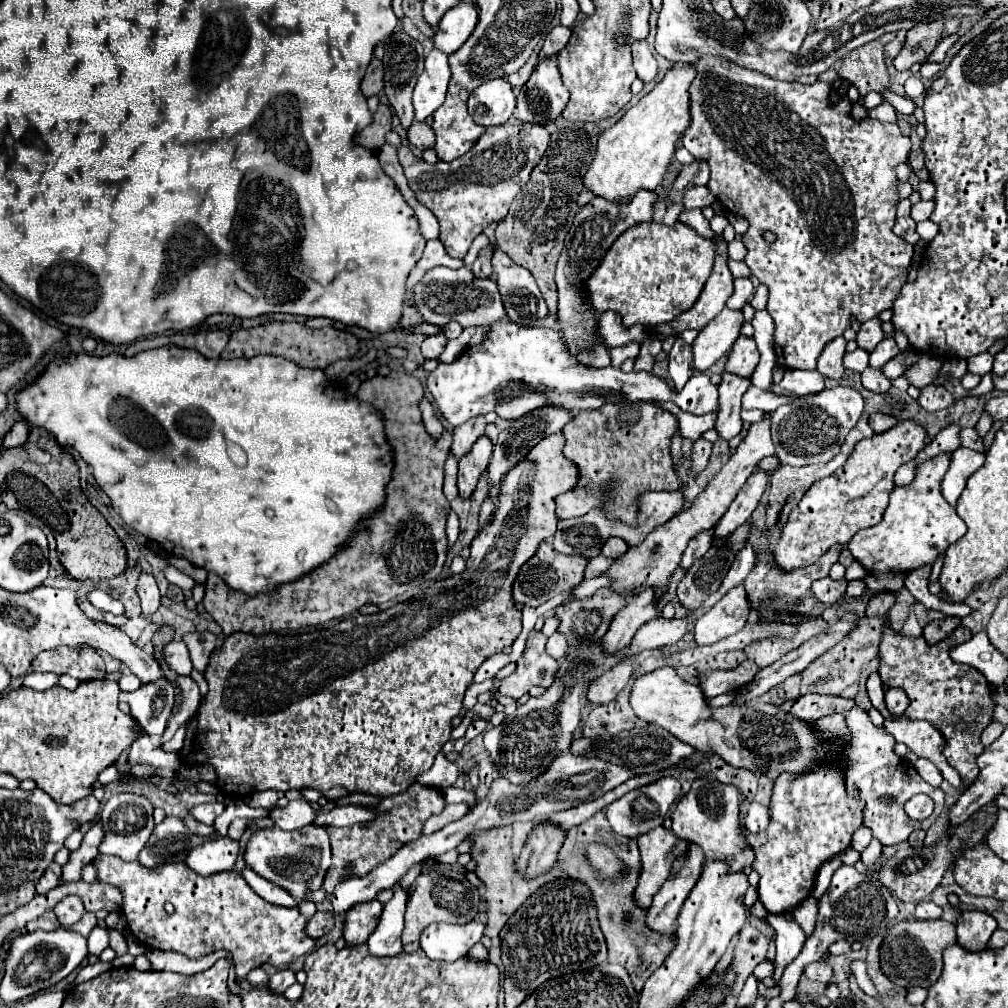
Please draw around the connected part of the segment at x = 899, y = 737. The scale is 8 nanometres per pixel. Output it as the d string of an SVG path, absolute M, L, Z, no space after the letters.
M900 715L886 719L884 729L892 733L898 743L904 743L912 753L932 761L940 769L944 781L956 787L956 769L950 767L942 755L944 739L940 731L936 731L928 721L910 721L904 715Z

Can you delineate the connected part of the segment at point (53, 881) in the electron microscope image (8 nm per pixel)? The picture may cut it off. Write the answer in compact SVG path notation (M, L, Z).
M52 863L52 865L44 871L44 875L38 879L36 891L38 891L38 893L46 893L46 891L54 889L54 887L58 885L58 873L62 873L62 871L60 871L60 865L58 865L58 863Z

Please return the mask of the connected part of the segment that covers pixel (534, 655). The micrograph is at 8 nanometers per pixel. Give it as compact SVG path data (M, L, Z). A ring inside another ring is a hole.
M532 631L530 639L526 643L526 649L522 657L518 659L516 671L502 679L500 693L508 695L512 699L518 699L528 693L530 687L548 687L554 681L554 673L558 671L558 663L544 653L542 639L546 639L542 633Z

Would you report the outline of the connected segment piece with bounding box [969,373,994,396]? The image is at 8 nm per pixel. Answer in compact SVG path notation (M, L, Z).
M991 373L982 376L979 385L969 392L969 395L985 395L994 389Z

